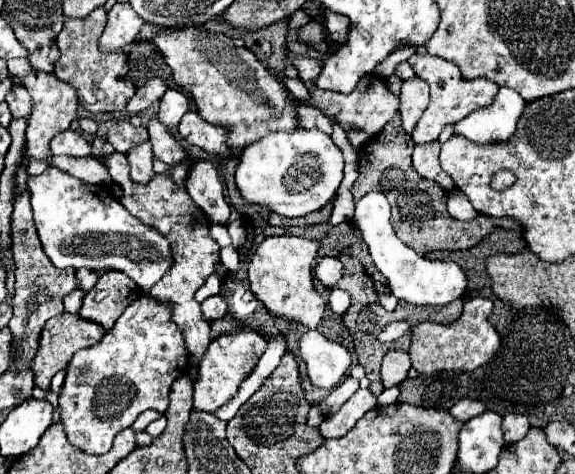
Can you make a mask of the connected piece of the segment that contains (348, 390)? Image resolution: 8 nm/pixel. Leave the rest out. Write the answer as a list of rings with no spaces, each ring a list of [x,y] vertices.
[[[348,376],[342,384],[338,384],[324,400],[320,400],[318,404],[314,404],[318,410],[320,410],[320,414],[322,416],[332,416],[332,414],[336,414],[338,410],[340,410],[340,406],[354,394],[358,390],[358,380],[356,378],[352,378],[352,376]]]

